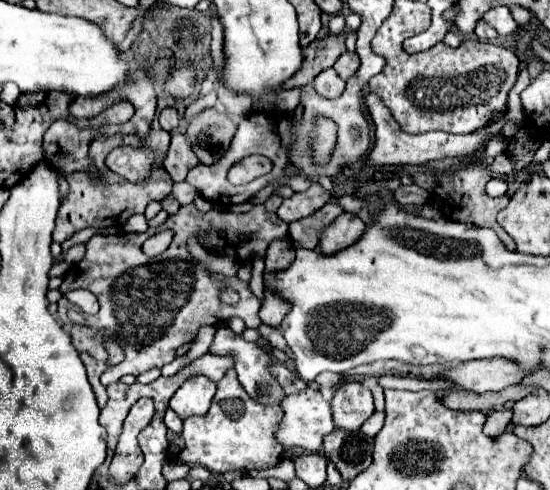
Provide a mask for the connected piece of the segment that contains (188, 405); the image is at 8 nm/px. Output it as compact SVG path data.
M196 375L188 379L188 385L182 385L170 399L170 409L180 419L192 417L192 415L204 415L210 409L210 401L216 393L216 383L210 379Z

